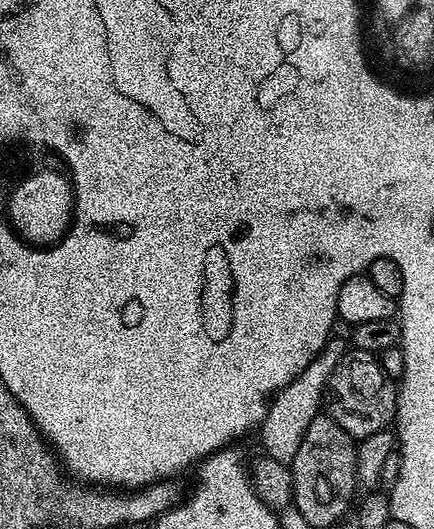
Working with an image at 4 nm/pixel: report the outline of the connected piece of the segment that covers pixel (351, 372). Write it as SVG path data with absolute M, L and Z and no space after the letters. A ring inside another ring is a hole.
M348 349L341 359L339 356L335 360L322 407L335 423L359 441L370 437L370 433L385 430L395 420L397 394L397 384L389 379L373 352Z

